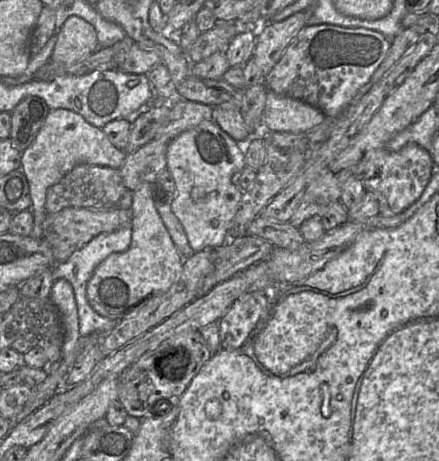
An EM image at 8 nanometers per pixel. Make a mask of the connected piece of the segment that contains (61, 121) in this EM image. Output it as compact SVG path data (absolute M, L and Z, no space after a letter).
M50 110L33 143L22 153L22 167L29 183L34 216L31 236L43 238L43 222L47 216L48 190L79 164L91 164L119 169L127 153L115 147L102 129L88 123L81 115L67 110Z

